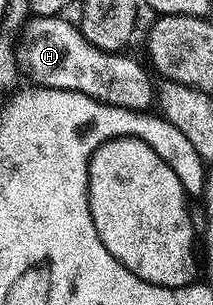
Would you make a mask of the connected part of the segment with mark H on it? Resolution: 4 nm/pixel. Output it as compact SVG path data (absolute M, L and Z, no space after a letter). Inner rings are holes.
M65 16L36 17L22 26L16 45L18 67L31 77L35 86L43 89L63 89L88 95L105 105L146 111L155 104L156 85L150 82L151 72L138 61L121 52L106 52L90 45L82 30Z

